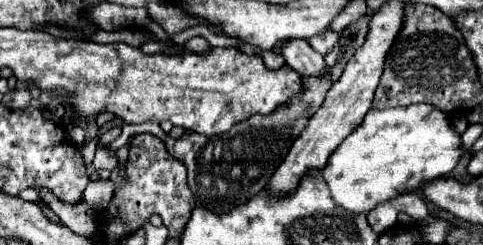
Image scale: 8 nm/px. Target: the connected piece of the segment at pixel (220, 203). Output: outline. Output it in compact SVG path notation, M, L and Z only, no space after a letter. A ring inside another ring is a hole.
M364 17L344 29L344 35L338 41L338 45L334 47L334 51L330 51L324 57L326 71L328 71L326 77L324 79L318 79L318 77L304 79L306 91L300 99L292 99L286 107L280 107L272 115L254 115L248 121L234 125L230 131L226 131L222 135L214 135L214 137L206 137L200 133L188 135L192 149L186 155L182 155L182 161L188 167L188 187L194 193L196 207L224 213L224 211L230 211L232 207L248 201L252 195L256 195L260 189L266 187L268 179L274 175L276 167L282 163L290 145L300 135L304 125L308 123L308 115L312 115L322 105L326 91L332 87L334 81L338 81L348 59L364 43L364 37L368 31L368 21L370 21L370 17Z

